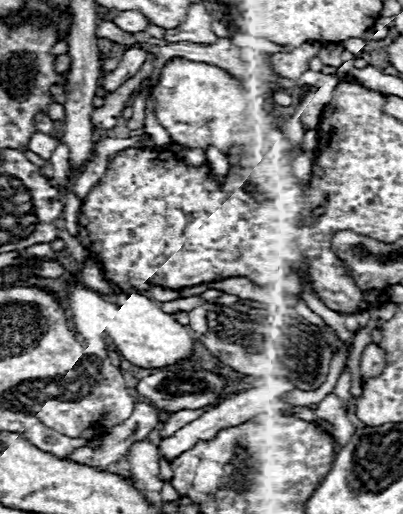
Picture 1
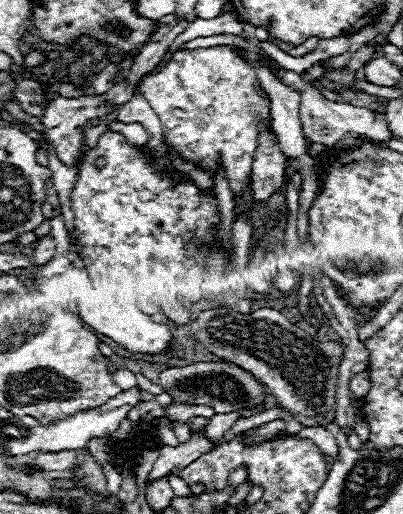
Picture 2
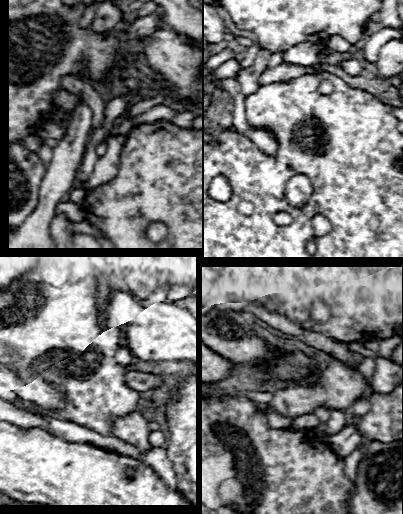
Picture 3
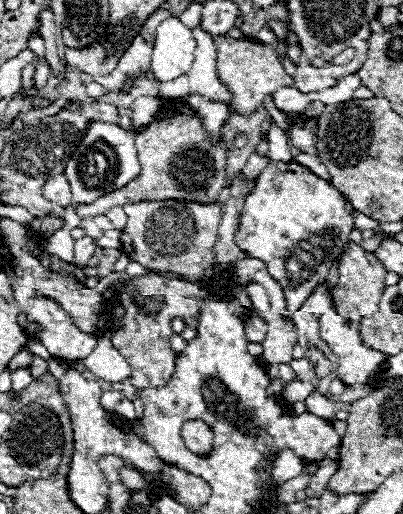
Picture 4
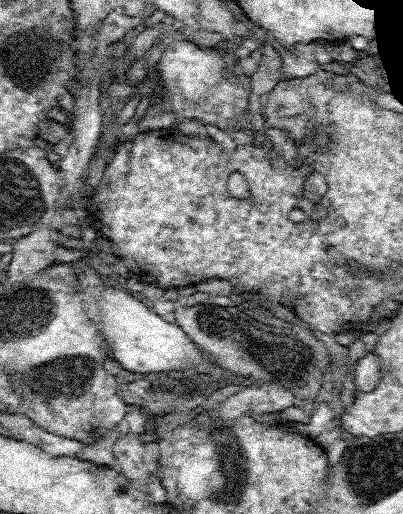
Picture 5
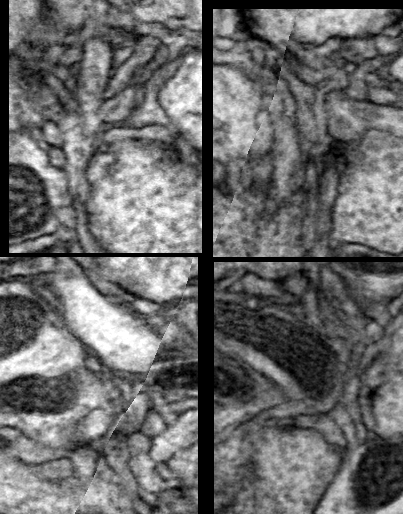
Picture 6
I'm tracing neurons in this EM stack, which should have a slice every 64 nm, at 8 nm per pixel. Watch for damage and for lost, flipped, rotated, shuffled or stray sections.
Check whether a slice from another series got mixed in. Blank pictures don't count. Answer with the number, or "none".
4

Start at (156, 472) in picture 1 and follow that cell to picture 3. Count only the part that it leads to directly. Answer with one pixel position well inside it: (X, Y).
(134, 429)

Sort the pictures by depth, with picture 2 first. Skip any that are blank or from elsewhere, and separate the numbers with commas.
2, 6, 1, 5, 3

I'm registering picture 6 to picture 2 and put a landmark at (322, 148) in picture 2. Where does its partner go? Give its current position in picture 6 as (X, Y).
(345, 146)

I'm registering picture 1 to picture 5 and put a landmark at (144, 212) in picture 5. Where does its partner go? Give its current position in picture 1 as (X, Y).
(136, 227)

